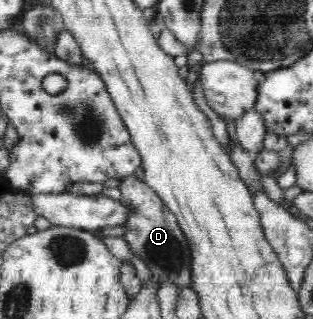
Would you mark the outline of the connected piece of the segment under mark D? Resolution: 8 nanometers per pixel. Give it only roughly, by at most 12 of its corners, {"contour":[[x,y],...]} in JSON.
{"contour":[[134,174],[123,239],[157,282],[191,288],[179,222]]}

